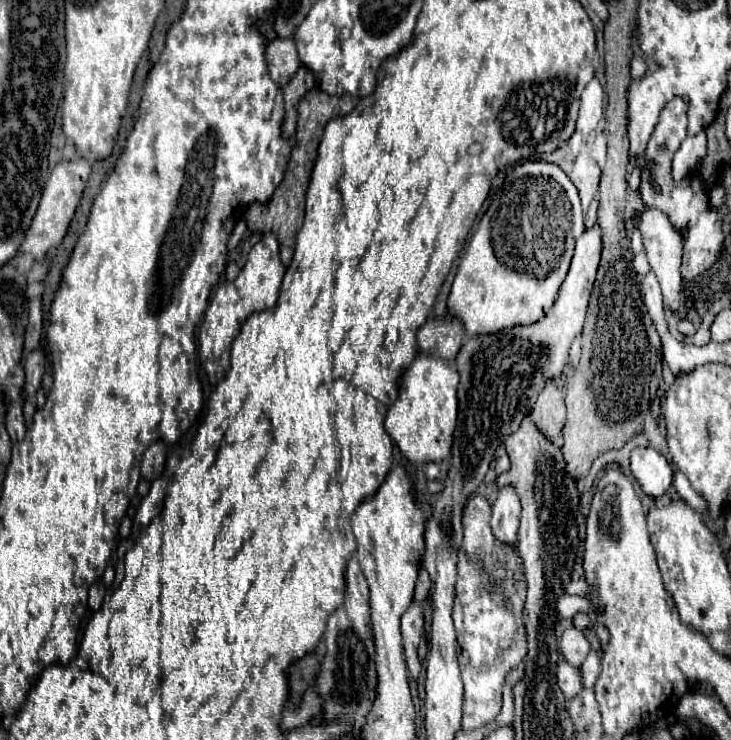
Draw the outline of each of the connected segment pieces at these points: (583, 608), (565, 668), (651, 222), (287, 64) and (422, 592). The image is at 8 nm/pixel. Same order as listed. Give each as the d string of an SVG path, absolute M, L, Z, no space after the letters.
M560 596L556 602L556 614L562 618L572 618L576 612L590 614L592 604L582 596Z
M560 660L556 664L556 678L558 678L558 686L564 692L566 700L574 698L574 694L578 694L578 690L582 690L578 668L570 666L566 660Z
M646 208L642 212L636 214L636 228L642 232L644 238L644 252L648 256L650 268L656 274L662 294L664 294L664 302L666 308L670 312L680 308L680 300L682 300L682 276L680 276L680 262L682 262L682 234L678 234L678 230L674 230L674 226L670 226L670 220L666 218L666 214L662 214L656 208Z
M274 38L266 44L266 62L270 78L284 88L286 82L296 74L300 60L292 38Z
M421 567L416 582L414 600L416 600L416 602L424 602L430 595L430 588L432 588L432 580L430 580L428 572Z

